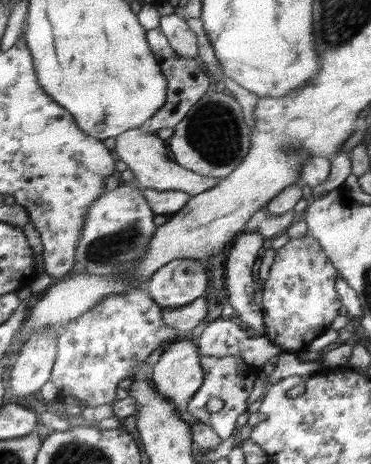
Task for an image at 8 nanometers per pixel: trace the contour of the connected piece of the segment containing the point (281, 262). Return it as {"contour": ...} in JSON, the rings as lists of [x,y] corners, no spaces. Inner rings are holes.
{"contour":[[[308,235],[291,239],[276,251],[267,280],[261,282],[261,308],[265,319],[265,336],[287,352],[309,346],[335,320],[342,302],[339,302],[338,268],[330,262],[318,240]]]}

